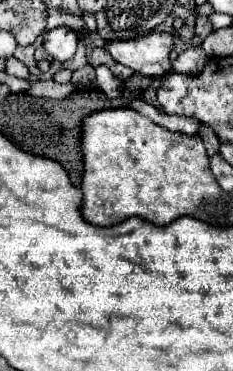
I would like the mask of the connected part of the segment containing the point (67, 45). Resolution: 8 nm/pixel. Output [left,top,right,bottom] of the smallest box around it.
[44,27,78,61]

